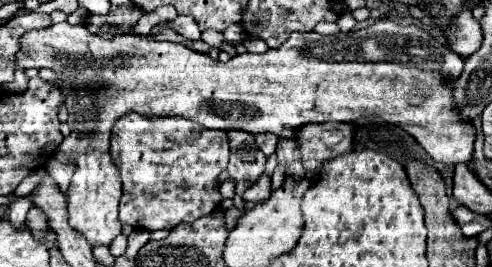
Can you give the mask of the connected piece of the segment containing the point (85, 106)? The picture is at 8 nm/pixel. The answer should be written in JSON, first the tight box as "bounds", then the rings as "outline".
{"bounds":[18,19,476,247],"outline":[[[386,19],[382,21],[376,21],[372,27],[366,27],[366,29],[358,29],[358,31],[350,31],[350,33],[338,33],[338,35],[330,35],[330,37],[322,37],[318,33],[292,33],[292,37],[280,47],[280,49],[268,49],[266,53],[262,55],[254,55],[254,53],[242,53],[242,55],[236,55],[232,57],[230,61],[226,63],[220,63],[220,61],[214,61],[210,59],[208,55],[202,55],[202,53],[196,53],[192,49],[188,49],[186,45],[180,45],[180,43],[166,43],[166,41],[154,41],[152,37],[148,35],[118,35],[118,37],[112,37],[112,39],[104,39],[104,37],[98,37],[98,35],[92,35],[88,33],[88,29],[84,29],[84,25],[70,25],[70,23],[56,23],[48,29],[40,29],[36,33],[28,33],[28,37],[24,37],[22,45],[20,45],[20,57],[18,57],[18,65],[20,69],[28,69],[28,67],[48,67],[52,69],[54,73],[58,73],[58,79],[64,81],[64,97],[66,97],[66,107],[68,107],[68,125],[70,125],[70,135],[60,143],[60,149],[56,151],[56,159],[62,161],[62,163],[74,163],[76,165],[76,171],[72,175],[72,183],[70,183],[70,191],[68,191],[68,213],[70,213],[70,225],[80,231],[90,245],[106,245],[110,247],[112,241],[122,233],[122,225],[118,221],[118,203],[120,203],[120,197],[122,197],[122,181],[120,181],[120,171],[110,155],[110,131],[112,131],[112,123],[116,123],[120,117],[124,117],[126,113],[138,113],[142,117],[184,117],[184,119],[190,119],[190,121],[196,121],[208,129],[228,129],[232,127],[230,121],[226,123],[224,117],[220,117],[218,113],[218,105],[222,103],[240,103],[240,105],[246,105],[250,107],[250,111],[258,113],[260,117],[256,117],[256,121],[244,121],[244,127],[242,125],[234,125],[234,127],[240,127],[240,129],[256,129],[252,131],[254,135],[256,133],[274,133],[278,137],[288,137],[292,139],[296,135],[296,131],[308,123],[326,123],[326,121],[340,121],[340,123],[352,123],[356,121],[358,117],[380,117],[384,123],[390,123],[390,125],[396,125],[400,129],[404,129],[406,133],[410,133],[424,149],[426,153],[434,159],[434,161],[440,161],[440,163],[448,163],[448,165],[456,165],[456,163],[468,163],[472,159],[472,149],[474,149],[474,139],[476,139],[476,129],[468,123],[468,121],[462,121],[460,115],[452,109],[452,81],[462,73],[462,65],[464,65],[464,59],[460,55],[456,55],[454,51],[450,51],[446,45],[442,45],[434,35],[430,35],[428,31],[416,27],[416,25],[408,25],[408,27],[402,27],[398,23],[390,23]]]}

